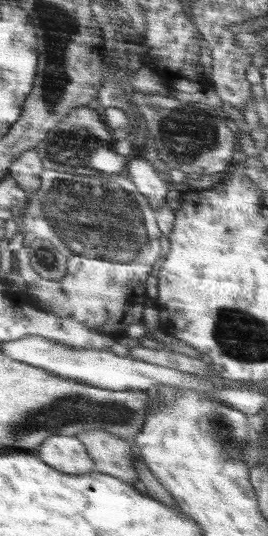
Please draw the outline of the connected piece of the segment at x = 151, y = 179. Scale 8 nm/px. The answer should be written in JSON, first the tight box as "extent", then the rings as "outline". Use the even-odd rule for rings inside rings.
{"extent":[124,161,172,211],"outline":[[[128,161],[124,174],[134,182],[153,211],[166,205],[166,195],[172,189],[172,185],[160,178],[150,162]]]}

